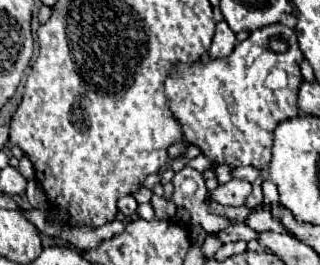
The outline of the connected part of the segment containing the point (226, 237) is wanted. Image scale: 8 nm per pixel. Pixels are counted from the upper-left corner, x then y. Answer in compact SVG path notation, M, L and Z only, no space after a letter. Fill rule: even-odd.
M231 224L229 228L225 228L225 230L217 232L215 236L221 240L222 244L238 240L249 242L249 240L253 240L253 238L257 236L257 232L255 232L255 230L251 230L251 228L249 228L249 226L245 226L245 224Z

